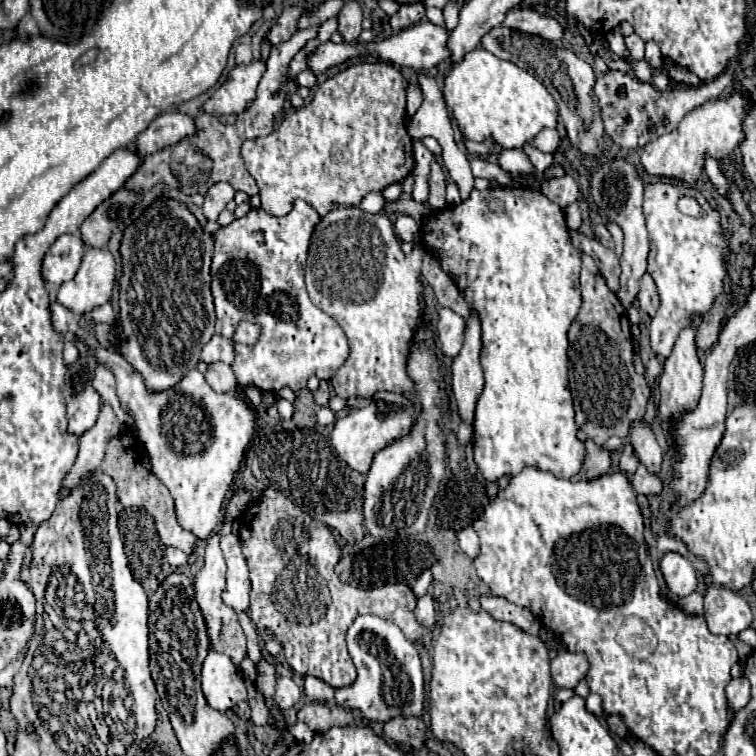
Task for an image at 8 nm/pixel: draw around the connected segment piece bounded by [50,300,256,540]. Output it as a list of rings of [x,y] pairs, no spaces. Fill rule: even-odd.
[[[52,300],[50,314],[56,332],[62,336],[80,338],[94,354],[98,364],[104,364],[116,376],[116,392],[120,402],[138,426],[138,438],[146,456],[150,458],[152,472],[168,486],[174,498],[180,526],[192,532],[198,540],[208,540],[220,524],[222,502],[256,430],[252,410],[234,392],[214,392],[204,376],[198,378],[198,370],[190,370],[178,386],[164,390],[162,394],[150,394],[142,382],[142,376],[120,354],[104,348],[94,334],[82,328],[76,322],[74,312]]]

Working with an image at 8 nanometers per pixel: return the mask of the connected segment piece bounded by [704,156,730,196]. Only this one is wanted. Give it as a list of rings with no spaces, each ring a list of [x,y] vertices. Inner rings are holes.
[[[706,156],[706,160],[704,160],[704,172],[706,172],[708,180],[718,188],[718,192],[728,196],[728,192],[730,192],[730,180],[720,172],[718,162],[712,156]]]

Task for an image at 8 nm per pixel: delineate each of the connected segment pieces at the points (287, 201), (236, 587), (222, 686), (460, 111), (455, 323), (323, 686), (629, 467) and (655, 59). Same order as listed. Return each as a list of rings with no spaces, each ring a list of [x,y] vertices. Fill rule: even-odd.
[[[360,62],[360,64],[352,64],[344,70],[340,70],[336,76],[328,78],[326,82],[322,82],[312,98],[312,102],[300,106],[296,112],[288,114],[288,118],[282,120],[280,128],[268,136],[262,138],[252,138],[252,140],[244,140],[242,144],[242,158],[246,164],[246,170],[254,176],[258,188],[260,188],[260,198],[262,198],[262,208],[268,214],[274,216],[282,216],[290,212],[290,206],[294,206],[294,200],[302,198],[306,202],[310,202],[310,206],[314,206],[314,210],[320,216],[326,216],[330,210],[340,208],[340,206],[358,206],[358,202],[368,194],[368,192],[376,192],[386,188],[388,184],[394,182],[402,182],[408,174],[412,174],[414,170],[414,156],[412,156],[412,138],[408,136],[406,124],[404,124],[404,116],[406,116],[406,80],[400,74],[400,70],[396,66],[392,66],[390,62]]]
[[[226,534],[220,538],[220,548],[228,566],[228,584],[222,594],[222,600],[228,606],[234,606],[236,612],[248,610],[250,600],[250,576],[244,554],[240,550],[240,540],[236,534]]]
[[[208,652],[202,664],[202,692],[208,704],[220,712],[246,700],[244,678],[226,654]]]
[[[480,48],[472,50],[470,54],[466,54],[466,58],[460,64],[454,64],[450,68],[446,82],[444,82],[444,100],[448,108],[452,110],[452,116],[456,118],[462,134],[468,140],[474,140],[474,142],[494,140],[500,148],[506,148],[506,150],[522,148],[526,142],[534,140],[542,128],[556,128],[558,124],[558,106],[552,94],[544,88],[540,80],[520,70],[516,64],[500,60],[494,54],[480,50]]]
[[[440,308],[438,310],[438,338],[442,342],[442,352],[450,358],[454,358],[464,342],[466,334],[466,320],[452,312],[450,308]]]
[[[308,676],[306,684],[304,684],[304,692],[312,702],[330,702],[334,700],[334,688],[328,686],[326,682]]]
[[[624,450],[620,454],[620,470],[626,474],[634,474],[636,468],[638,468],[638,458],[632,454],[632,450]]]
[[[654,40],[646,42],[646,56],[644,56],[644,60],[646,60],[652,68],[660,68],[660,66],[662,66],[662,52],[660,52],[660,46],[658,46]]]

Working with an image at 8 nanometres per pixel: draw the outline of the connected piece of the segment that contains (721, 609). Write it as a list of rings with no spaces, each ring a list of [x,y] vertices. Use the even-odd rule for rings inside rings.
[[[708,588],[704,594],[704,614],[712,634],[738,634],[752,624],[748,602],[732,590]]]

